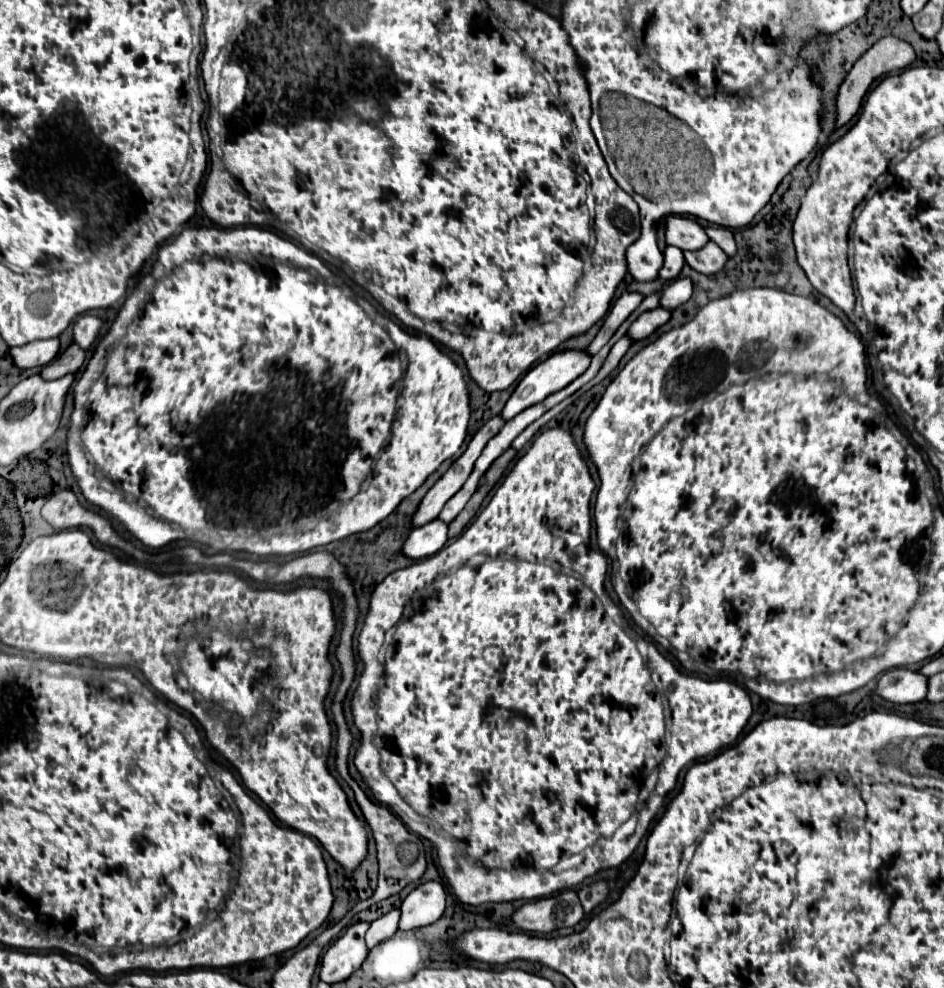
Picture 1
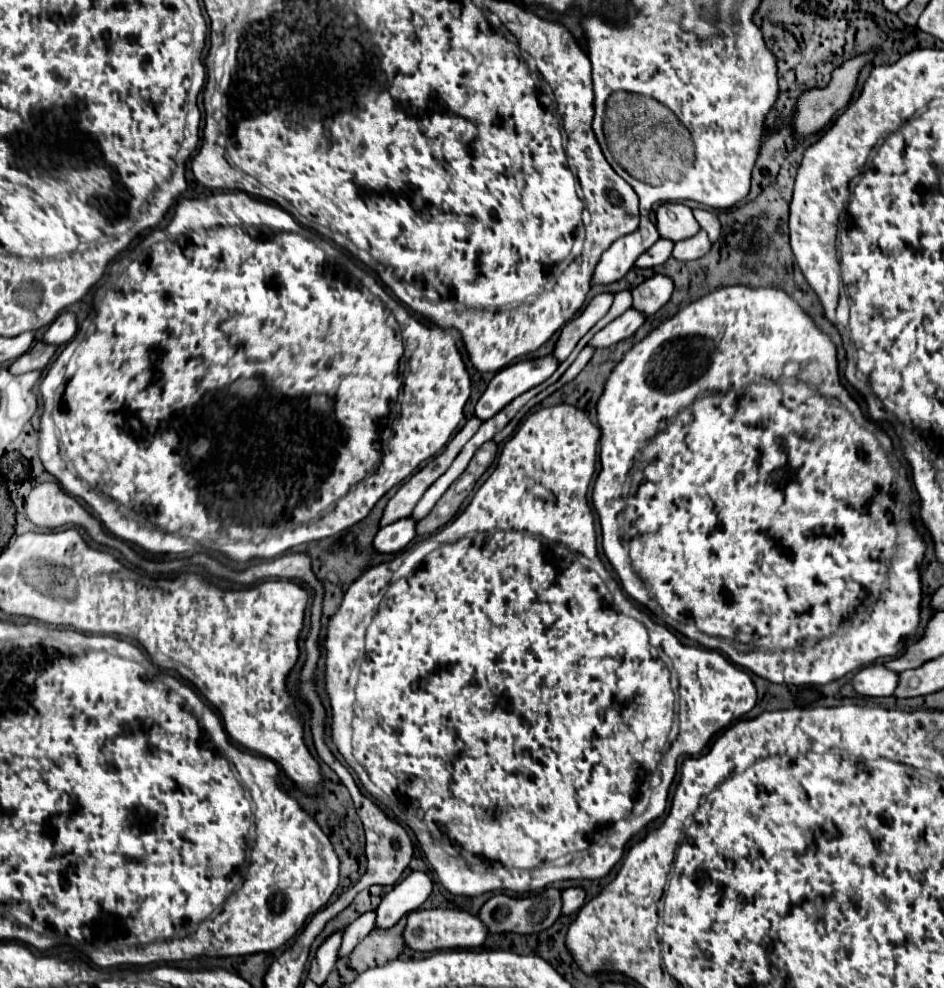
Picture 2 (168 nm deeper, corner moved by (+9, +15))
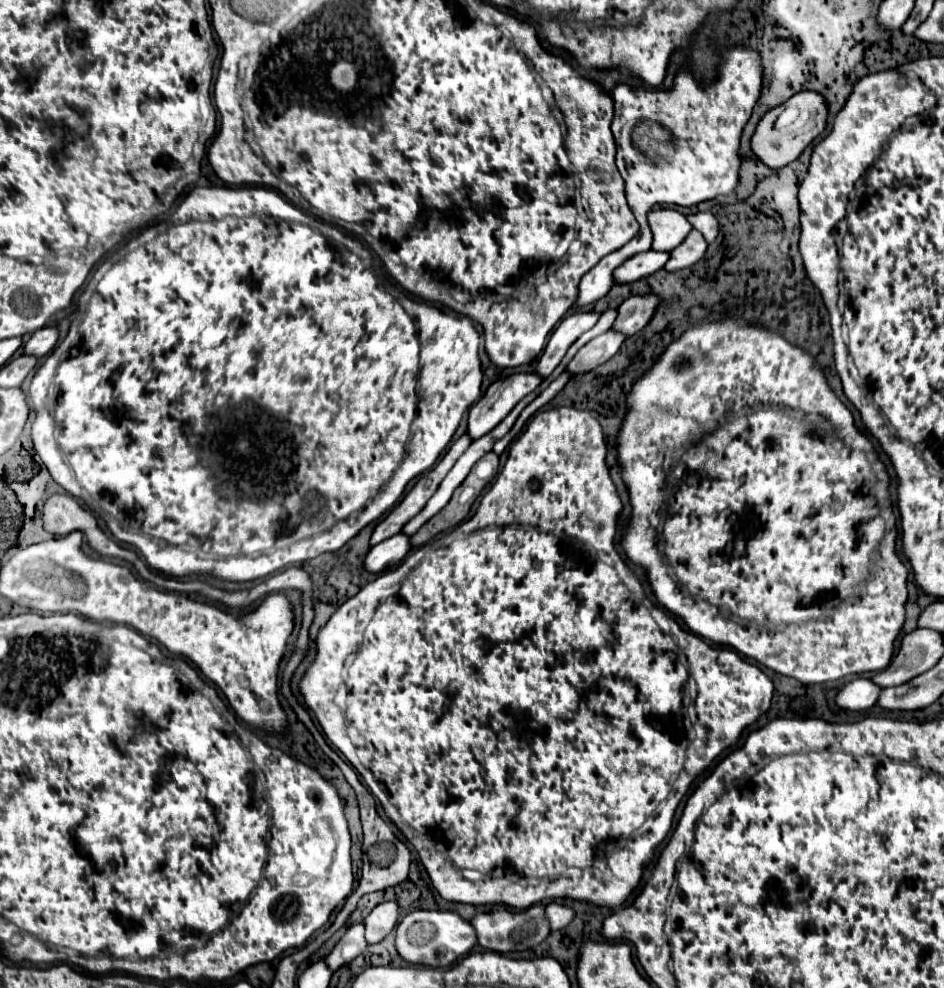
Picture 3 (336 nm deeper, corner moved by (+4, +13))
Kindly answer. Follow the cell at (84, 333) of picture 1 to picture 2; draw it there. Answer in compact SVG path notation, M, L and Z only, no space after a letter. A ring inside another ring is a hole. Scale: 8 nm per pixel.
M65 311L51 323L51 327L45 331L41 341L49 343L49 345L65 345L69 339L75 337L75 333L77 333L75 315Z

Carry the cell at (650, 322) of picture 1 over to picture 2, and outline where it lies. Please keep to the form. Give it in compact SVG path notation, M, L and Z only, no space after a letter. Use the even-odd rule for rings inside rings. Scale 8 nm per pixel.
M629 309L625 315L617 317L607 327L603 327L599 333L595 333L587 345L593 349L611 347L611 345L631 337L643 325L643 321L645 321L645 317L641 317L641 313L637 313L635 309Z

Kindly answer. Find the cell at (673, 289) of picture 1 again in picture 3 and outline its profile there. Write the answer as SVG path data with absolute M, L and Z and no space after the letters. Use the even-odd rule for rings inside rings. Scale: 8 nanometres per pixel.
M648 293L648 295L632 295L628 297L620 307L618 307L618 319L614 323L616 331L626 333L628 337L636 335L642 331L650 319L654 317L658 305L660 305L660 295Z

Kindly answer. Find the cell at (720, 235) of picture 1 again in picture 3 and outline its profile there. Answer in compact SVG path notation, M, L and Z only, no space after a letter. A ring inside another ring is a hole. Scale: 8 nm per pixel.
M694 213L688 215L688 221L698 229L708 243L712 243L718 237L718 219L712 213Z

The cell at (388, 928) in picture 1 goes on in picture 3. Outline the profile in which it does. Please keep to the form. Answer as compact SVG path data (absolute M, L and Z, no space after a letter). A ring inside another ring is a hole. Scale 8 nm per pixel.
M358 923L358 925L348 927L344 937L336 943L332 953L328 955L328 967L332 971L336 971L342 965L352 963L360 953L364 953L366 947L368 947L368 943L366 943L366 937L364 937L364 925Z

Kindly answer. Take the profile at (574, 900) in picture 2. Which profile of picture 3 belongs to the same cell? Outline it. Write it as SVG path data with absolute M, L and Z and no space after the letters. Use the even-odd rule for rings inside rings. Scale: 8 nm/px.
M550 903L546 907L546 915L550 919L550 927L552 929L562 929L574 919L574 909L566 907L564 903Z

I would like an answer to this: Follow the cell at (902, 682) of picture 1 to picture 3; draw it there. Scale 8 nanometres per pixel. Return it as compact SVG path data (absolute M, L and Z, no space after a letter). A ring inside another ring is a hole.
M858 677L850 681L838 695L836 703L840 709L850 709L850 711L866 711L872 705L876 705L878 695L882 693L880 687L876 687L874 681Z

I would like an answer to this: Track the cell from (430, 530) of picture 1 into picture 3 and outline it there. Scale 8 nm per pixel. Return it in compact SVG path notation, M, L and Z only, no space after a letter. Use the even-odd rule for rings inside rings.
M398 533L392 535L390 539L374 545L370 549L370 553L366 555L364 567L370 573L382 573L386 569L396 567L408 553L410 553L410 537L406 537L406 533Z

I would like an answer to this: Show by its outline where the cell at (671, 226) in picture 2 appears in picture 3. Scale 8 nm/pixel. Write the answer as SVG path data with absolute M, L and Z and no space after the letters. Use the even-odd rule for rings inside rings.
M676 209L652 211L648 221L650 221L652 235L654 235L652 249L656 249L656 251L672 251L694 229L694 227L690 227L688 219L682 213L678 213Z

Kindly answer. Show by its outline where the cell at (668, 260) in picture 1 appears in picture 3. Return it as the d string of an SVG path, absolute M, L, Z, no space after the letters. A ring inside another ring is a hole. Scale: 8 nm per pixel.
M654 249L640 253L640 255L634 255L632 259L622 263L614 271L614 281L616 283L632 283L632 281L638 281L642 277L648 277L648 275L660 271L668 259L670 259L668 251L662 253L662 251L654 251Z

